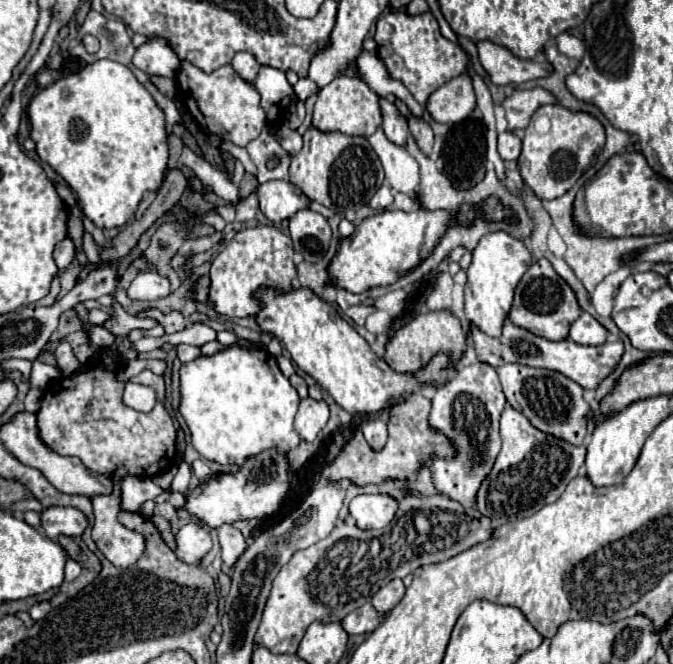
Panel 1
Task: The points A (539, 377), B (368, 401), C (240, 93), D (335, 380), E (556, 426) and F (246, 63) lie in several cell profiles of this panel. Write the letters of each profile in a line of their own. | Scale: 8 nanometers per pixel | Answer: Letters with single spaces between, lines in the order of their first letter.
A E
B D
C
F

